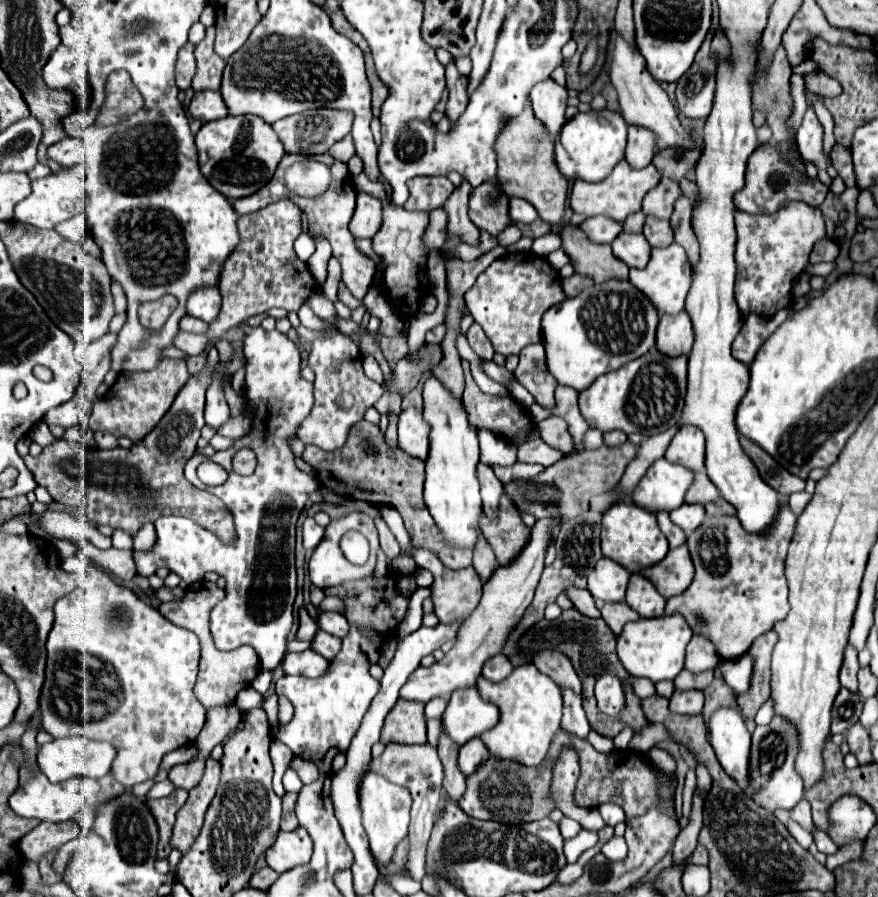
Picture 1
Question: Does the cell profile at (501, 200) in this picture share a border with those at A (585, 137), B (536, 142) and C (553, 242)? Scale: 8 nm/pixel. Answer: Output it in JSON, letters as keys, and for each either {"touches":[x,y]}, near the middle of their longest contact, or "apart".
{"A":"apart","B":{"touches":[501,189]},"C":"apart"}

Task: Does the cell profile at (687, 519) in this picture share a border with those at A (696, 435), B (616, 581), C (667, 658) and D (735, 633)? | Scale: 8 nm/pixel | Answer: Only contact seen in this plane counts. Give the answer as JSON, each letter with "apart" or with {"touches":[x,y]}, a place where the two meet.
{"A":"apart","B":"apart","C":"apart","D":{"touches":[696,528]}}

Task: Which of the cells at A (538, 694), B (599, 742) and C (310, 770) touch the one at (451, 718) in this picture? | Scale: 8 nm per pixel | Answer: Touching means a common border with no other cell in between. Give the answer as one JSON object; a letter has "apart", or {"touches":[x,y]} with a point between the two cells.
{"A":{"touches":[494,705]},"B":"apart","C":"apart"}

